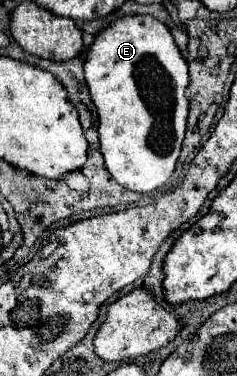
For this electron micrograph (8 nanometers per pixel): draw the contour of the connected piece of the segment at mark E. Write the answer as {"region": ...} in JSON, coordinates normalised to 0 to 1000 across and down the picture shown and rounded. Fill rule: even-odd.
{"region":[[[515,43],[430,80],[371,133],[354,170],[363,223],[380,234],[388,271],[422,319],[422,388],[447,426],[447,447],[473,473],[565,511],[616,516],[692,495],[759,415],[759,388],[785,351],[793,314],[793,170],[768,154],[700,64],[641,43]]]}

